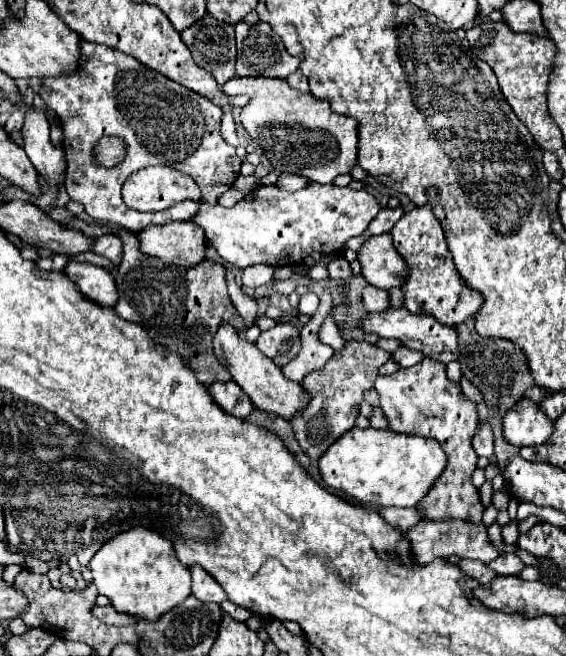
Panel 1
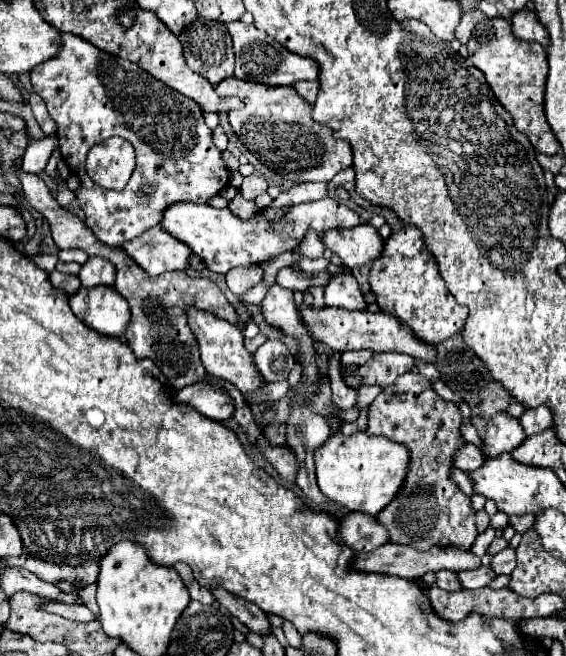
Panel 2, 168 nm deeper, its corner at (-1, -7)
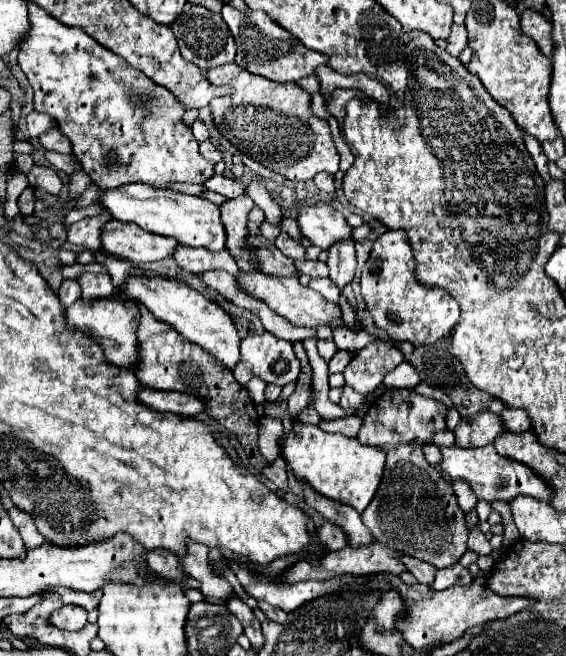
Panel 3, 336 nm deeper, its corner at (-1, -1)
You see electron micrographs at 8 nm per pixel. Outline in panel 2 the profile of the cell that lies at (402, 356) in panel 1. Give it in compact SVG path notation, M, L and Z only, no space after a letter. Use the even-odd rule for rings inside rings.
M376 353L372 361L362 365L358 371L354 371L346 385L350 387L362 387L362 385L392 385L400 375L408 373L414 367L414 357L398 355L398 353Z

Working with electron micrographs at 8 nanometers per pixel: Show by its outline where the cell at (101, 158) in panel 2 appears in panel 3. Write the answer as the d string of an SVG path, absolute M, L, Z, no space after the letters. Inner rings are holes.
M122 185L114 191L106 191L106 199L98 199L98 203L112 213L114 219L124 223L136 223L144 231L174 237L178 243L188 247L206 247L208 251L222 251L226 249L226 231L220 223L218 205L194 197L176 193L170 189L152 189L144 185L144 199L140 185Z

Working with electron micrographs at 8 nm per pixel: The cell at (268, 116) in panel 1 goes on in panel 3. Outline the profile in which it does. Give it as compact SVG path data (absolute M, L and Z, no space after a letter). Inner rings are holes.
M226 63L226 65L214 67L206 73L206 77L210 83L228 83L230 87L234 87L234 95L212 99L210 111L212 111L212 121L214 121L216 129L238 151L246 153L248 157L252 157L254 161L258 161L266 169L270 169L286 179L292 179L292 181L308 181L320 171L326 171L330 175L334 175L338 171L340 157L338 157L338 151L334 147L328 121L318 119L310 111L310 95L304 89L300 89L296 83L272 83L268 79L260 79L258 75L244 71L236 63Z

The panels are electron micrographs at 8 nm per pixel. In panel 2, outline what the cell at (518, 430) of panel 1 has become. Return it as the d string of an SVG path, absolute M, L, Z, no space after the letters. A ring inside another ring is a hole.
M496 413L492 421L486 425L484 441L484 453L488 457L496 457L500 453L510 453L518 449L526 441L526 433L516 417L510 417L508 413Z

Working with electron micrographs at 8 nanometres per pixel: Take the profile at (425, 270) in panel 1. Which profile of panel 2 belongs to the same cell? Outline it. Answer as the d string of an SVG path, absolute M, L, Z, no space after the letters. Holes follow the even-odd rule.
M404 225L400 231L396 231L388 237L382 257L370 269L370 289L378 295L378 305L382 307L384 313L392 313L392 315L400 317L400 321L404 321L412 329L412 333L416 333L418 339L422 339L424 343L430 343L430 345L438 345L440 341L446 341L448 337L460 333L466 323L466 317L468 317L468 307L460 305L448 293L446 283L440 275L438 263L424 245L422 231L412 225Z

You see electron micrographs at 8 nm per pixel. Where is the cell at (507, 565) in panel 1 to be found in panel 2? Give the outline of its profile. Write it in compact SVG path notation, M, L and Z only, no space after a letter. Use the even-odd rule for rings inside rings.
M478 567L478 569L472 569L472 571L460 573L460 581L462 581L464 589L486 587L494 577L496 577L496 573L490 567Z

